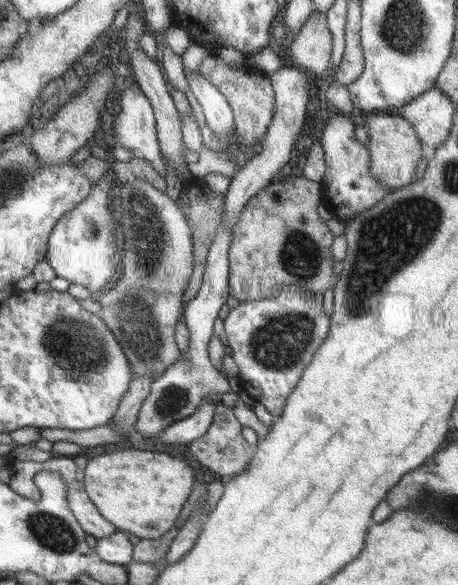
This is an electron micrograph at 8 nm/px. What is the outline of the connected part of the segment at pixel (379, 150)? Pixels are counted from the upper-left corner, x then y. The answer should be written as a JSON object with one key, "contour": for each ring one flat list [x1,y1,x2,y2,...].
{"contour":[[369,114,365,130,369,136,369,140,365,142,365,146,369,150,369,164,371,164,369,174,393,190,401,190,401,188,409,186,419,160,423,160,423,154,421,154,423,142,417,136,413,124,409,124,409,120,399,118,399,116]]}

